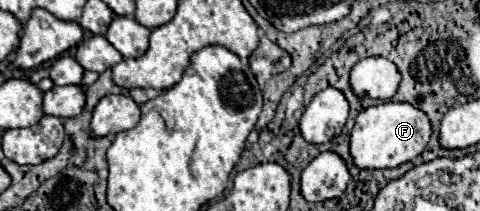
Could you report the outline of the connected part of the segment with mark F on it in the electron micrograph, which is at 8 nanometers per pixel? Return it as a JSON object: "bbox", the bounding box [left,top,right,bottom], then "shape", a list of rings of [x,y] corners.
{"bbox":[349,102,431,170],"shape":[[[385,102],[369,106],[359,112],[351,132],[349,150],[353,164],[361,170],[397,168],[417,158],[425,150],[429,136],[431,136],[431,124],[421,110],[413,108],[407,102]]]}

